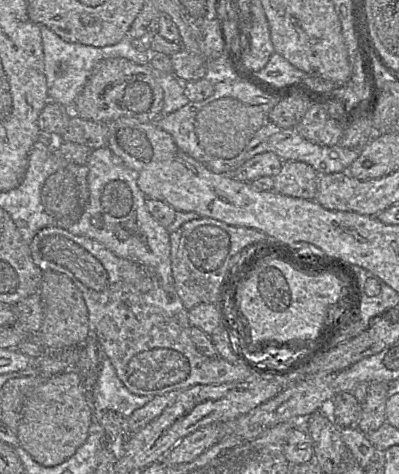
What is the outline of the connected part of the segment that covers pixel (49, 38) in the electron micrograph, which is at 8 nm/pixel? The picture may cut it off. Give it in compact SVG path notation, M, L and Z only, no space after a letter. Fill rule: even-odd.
M39 27L42 38L49 101L61 104L70 109L73 108L77 96L85 87L93 69L100 61L120 57L139 65L146 65L150 62L150 51L144 52L135 49L131 44L132 40L126 37L114 45L94 47L66 42L47 27Z

